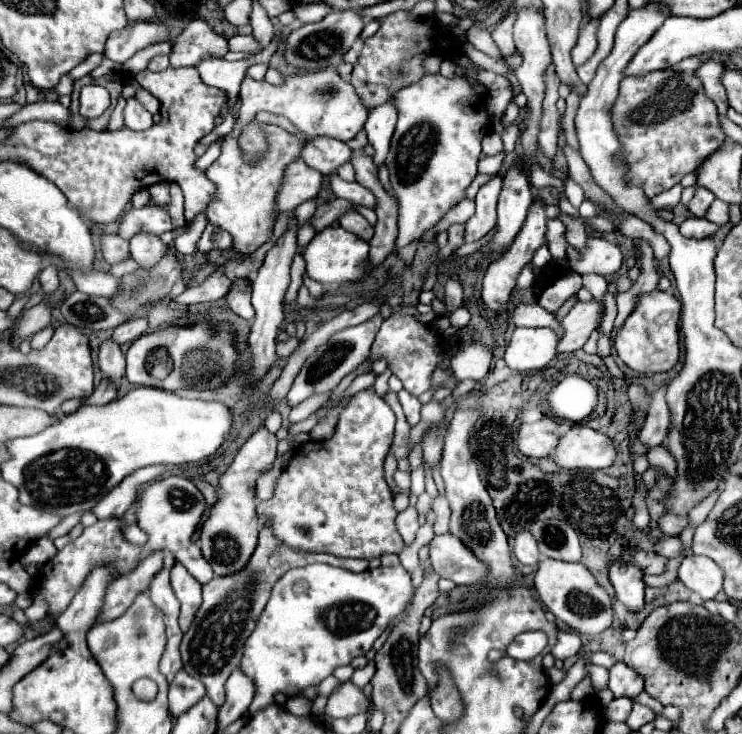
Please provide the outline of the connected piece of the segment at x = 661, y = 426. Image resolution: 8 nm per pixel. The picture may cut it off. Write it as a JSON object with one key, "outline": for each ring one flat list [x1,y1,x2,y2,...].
{"outline":[[660,388,652,394,650,398,650,408,644,420,644,426,638,432,638,442,642,446,646,446,648,450,652,450,654,446,662,444,666,434,668,434,668,426,670,426,670,412,666,406,666,388]]}

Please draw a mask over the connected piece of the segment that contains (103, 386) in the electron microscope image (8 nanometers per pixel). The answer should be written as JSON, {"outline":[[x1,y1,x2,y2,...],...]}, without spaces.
{"outline":[[100,380,98,388,92,392,88,404,108,404,116,398,116,386,110,382,110,380]]}

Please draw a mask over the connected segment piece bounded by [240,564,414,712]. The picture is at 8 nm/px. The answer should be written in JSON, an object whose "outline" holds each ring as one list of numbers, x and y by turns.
{"outline":[[310,564,304,568,292,568,274,586,272,596,260,614,260,620,244,644,244,656,240,668,256,684,256,696,250,704,250,712,270,704,276,692,288,698,300,694,308,686,320,684,338,666,350,664,356,656,366,656,374,640,386,630,388,622,400,616,414,596,414,586,410,574,402,566,376,568,366,572,350,572,344,568,334,568,328,564]]}

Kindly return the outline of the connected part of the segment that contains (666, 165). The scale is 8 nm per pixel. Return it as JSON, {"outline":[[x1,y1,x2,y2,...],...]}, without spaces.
{"outline":[[648,72,646,76,628,76,620,82,620,94,612,106,614,132,622,144,618,158,628,166,626,184,644,190,646,198,654,198,660,192,676,186,688,172,696,170,706,156,716,152,726,136,722,132,716,104,706,96,702,80,692,72]]}

